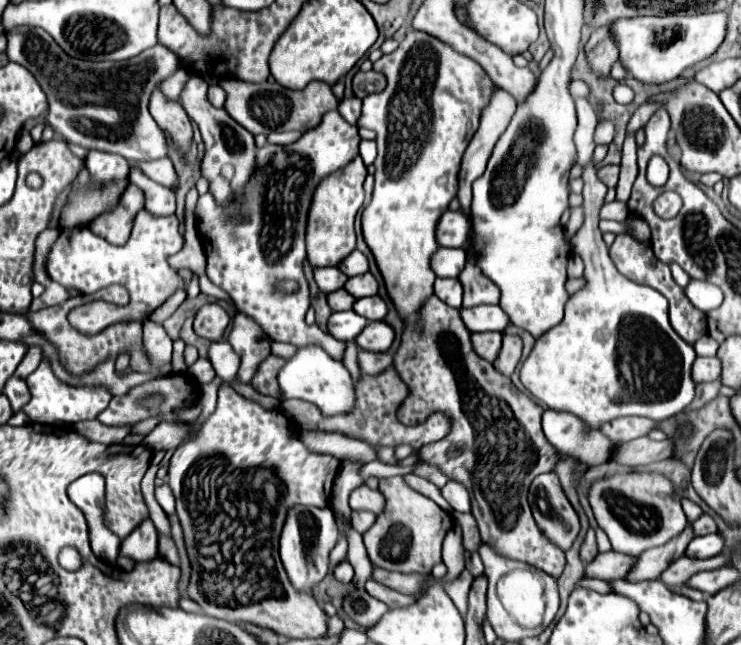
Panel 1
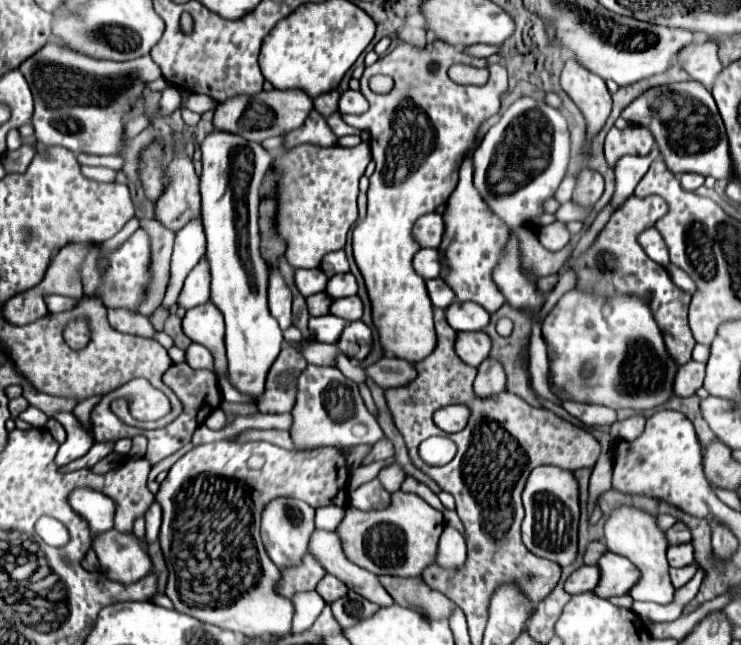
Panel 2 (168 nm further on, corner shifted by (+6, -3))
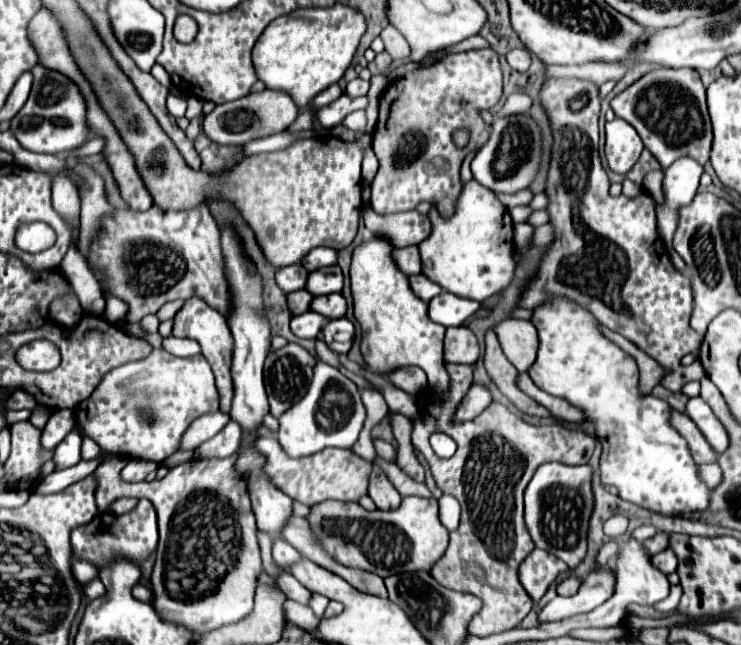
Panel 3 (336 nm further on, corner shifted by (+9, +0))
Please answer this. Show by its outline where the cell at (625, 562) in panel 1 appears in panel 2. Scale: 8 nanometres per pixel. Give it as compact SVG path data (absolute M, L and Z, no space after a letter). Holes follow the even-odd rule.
M582 566L576 572L570 574L570 578L564 584L564 590L568 594L584 594L584 592L592 592L598 584L600 578L600 570L598 566Z

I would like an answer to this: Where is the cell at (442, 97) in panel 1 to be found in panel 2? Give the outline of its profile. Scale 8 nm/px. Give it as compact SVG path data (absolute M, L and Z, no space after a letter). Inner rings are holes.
M438 40L422 50L400 42L390 54L364 70L360 88L370 102L370 110L360 116L344 114L342 120L360 130L370 128L376 172L370 176L366 220L354 228L354 260L366 284L372 322L378 330L384 354L420 362L434 350L436 334L432 320L434 306L424 280L412 268L412 258L416 254L412 226L422 214L434 212L440 204L446 204L448 196L454 192L458 184L458 164L462 164L466 150L470 150L478 126L500 112L500 96L508 88L508 74L504 64L488 64L486 58L466 56ZM434 62L438 70L430 72L428 66ZM454 64L488 68L490 78L484 86L456 84L448 76L448 68ZM374 74L388 74L394 80L388 94L370 90L368 82Z

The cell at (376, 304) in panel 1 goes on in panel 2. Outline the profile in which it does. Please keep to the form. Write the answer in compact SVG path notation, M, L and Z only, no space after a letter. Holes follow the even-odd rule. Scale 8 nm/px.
M350 296L350 298L342 298L342 300L332 300L330 306L330 314L346 320L346 322L354 322L362 318L362 302L358 296Z

